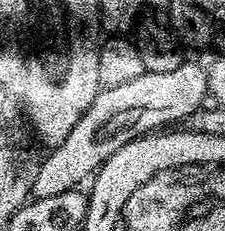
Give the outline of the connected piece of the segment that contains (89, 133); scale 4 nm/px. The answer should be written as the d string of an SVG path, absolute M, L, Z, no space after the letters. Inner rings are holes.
M176 63L167 72L144 70L140 76L121 86L100 87L97 98L81 114L77 126L69 130L69 135L50 149L42 157L37 170L37 178L31 187L34 198L50 198L70 188L79 188L82 180L94 177L101 165L121 146L130 140L146 137L154 128L166 124L186 122L189 114L204 107L207 95L207 69L201 63ZM87 176L87 177L86 177Z

